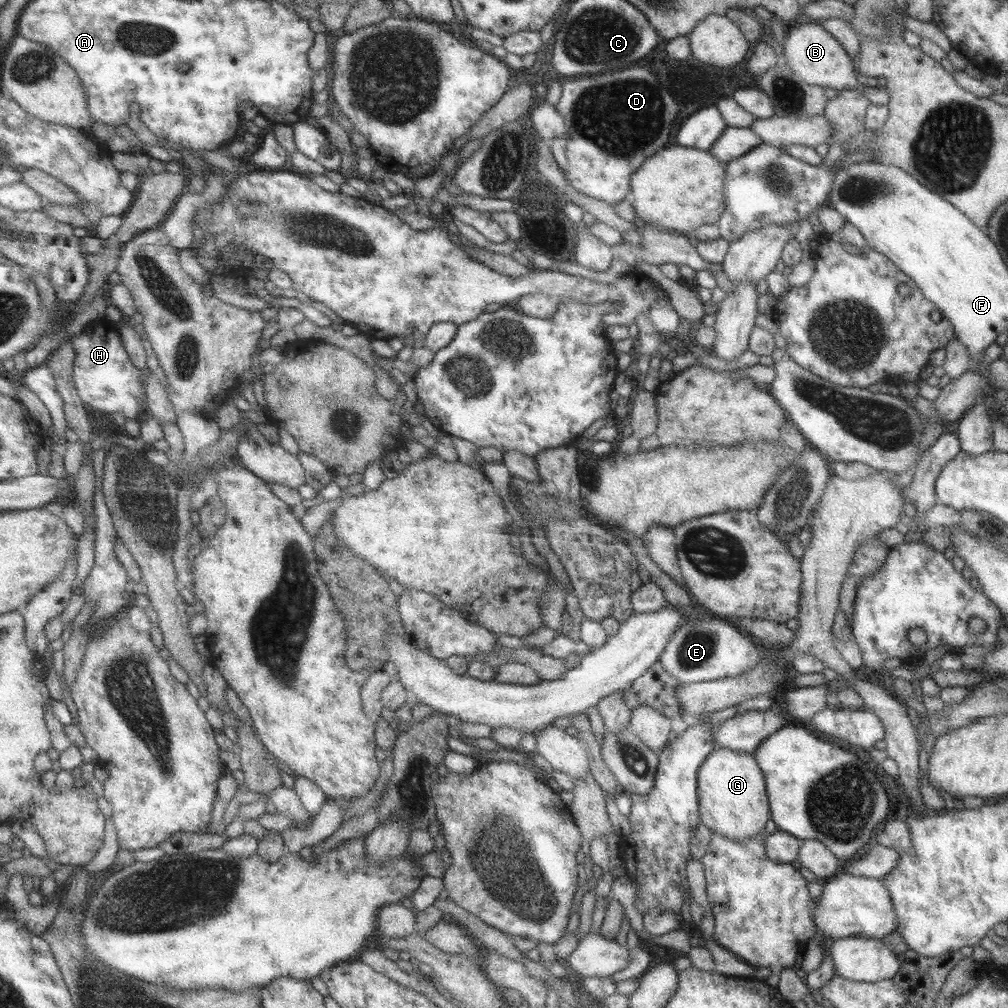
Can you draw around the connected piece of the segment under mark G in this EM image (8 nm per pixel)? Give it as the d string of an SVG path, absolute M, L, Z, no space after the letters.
M729 748L715 749L700 766L697 776L697 789L699 794L699 822L707 826L711 832L717 832L728 840L742 840L761 834L766 822L772 818L766 783L753 753L734 752Z

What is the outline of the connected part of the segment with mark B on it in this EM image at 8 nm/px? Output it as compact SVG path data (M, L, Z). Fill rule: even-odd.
M808 23L799 28L787 27L783 47L779 47L781 60L792 68L804 82L808 84L834 88L842 91L862 86L856 78L858 72L855 60L848 57L844 47L821 24Z

